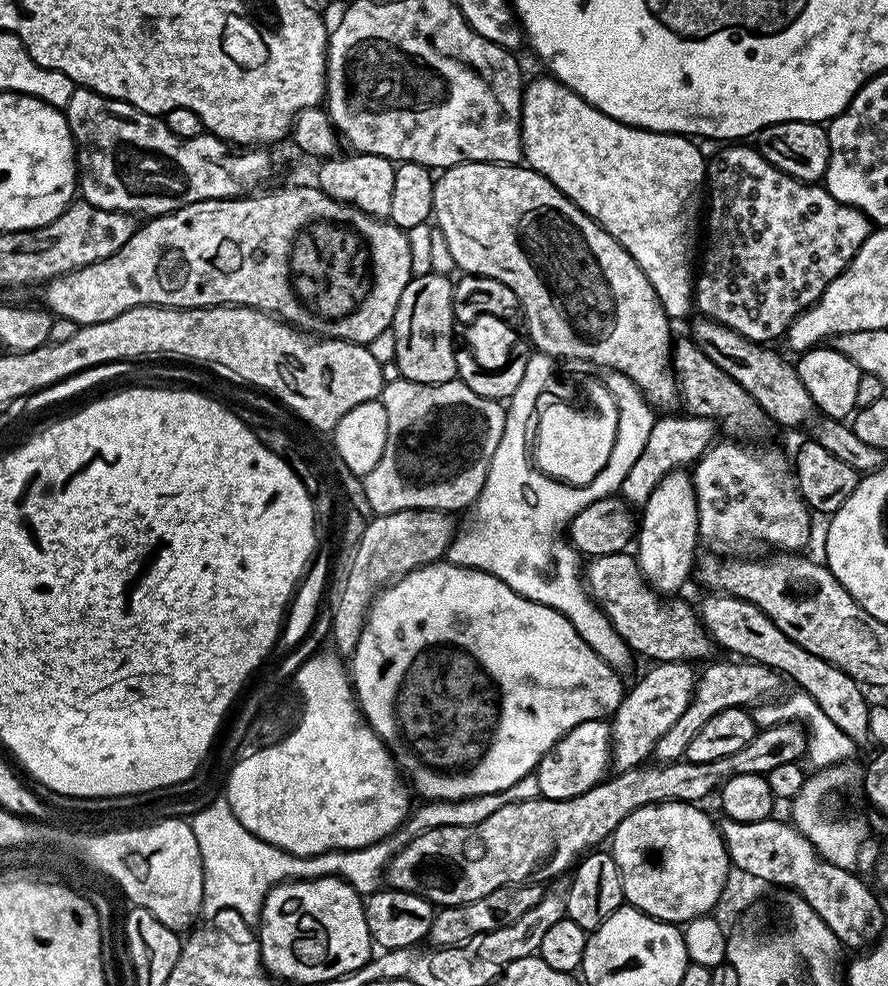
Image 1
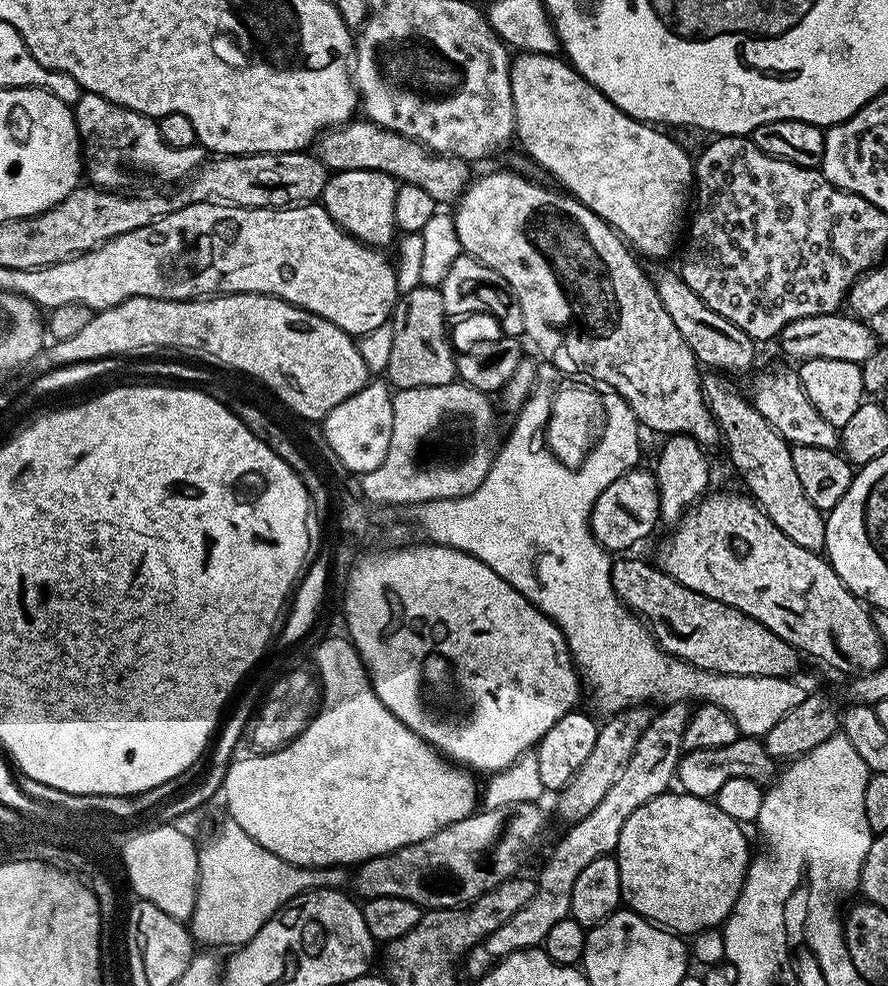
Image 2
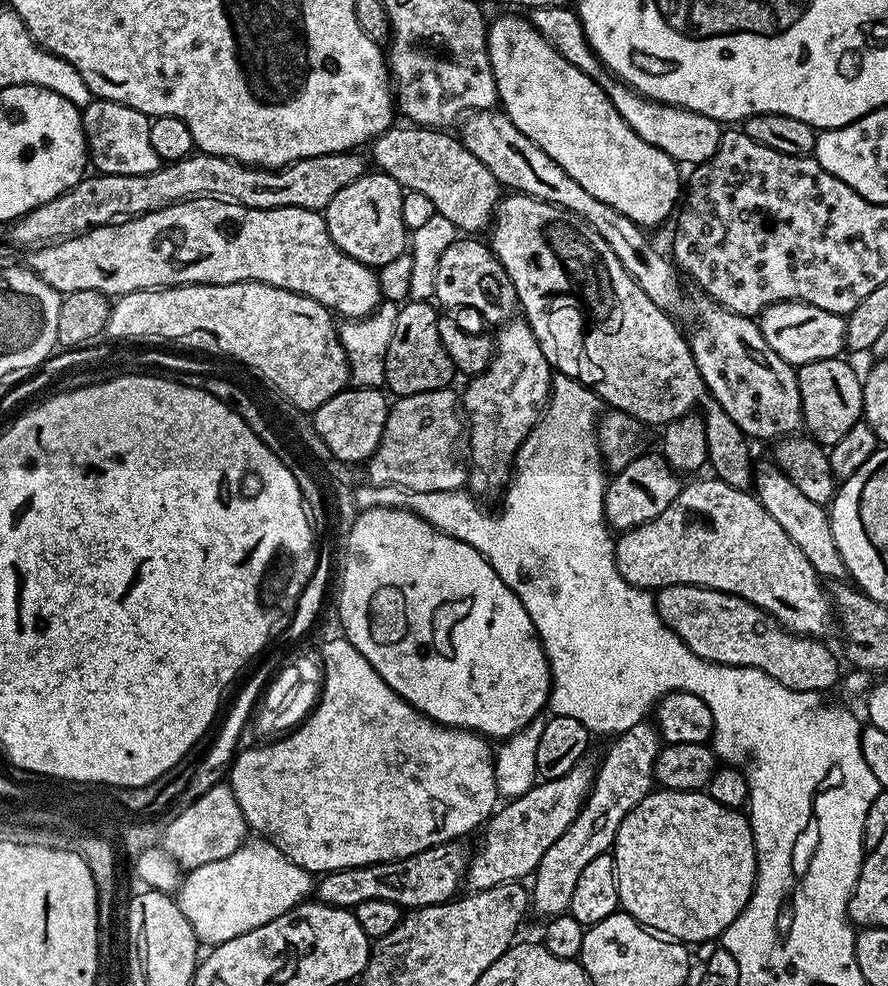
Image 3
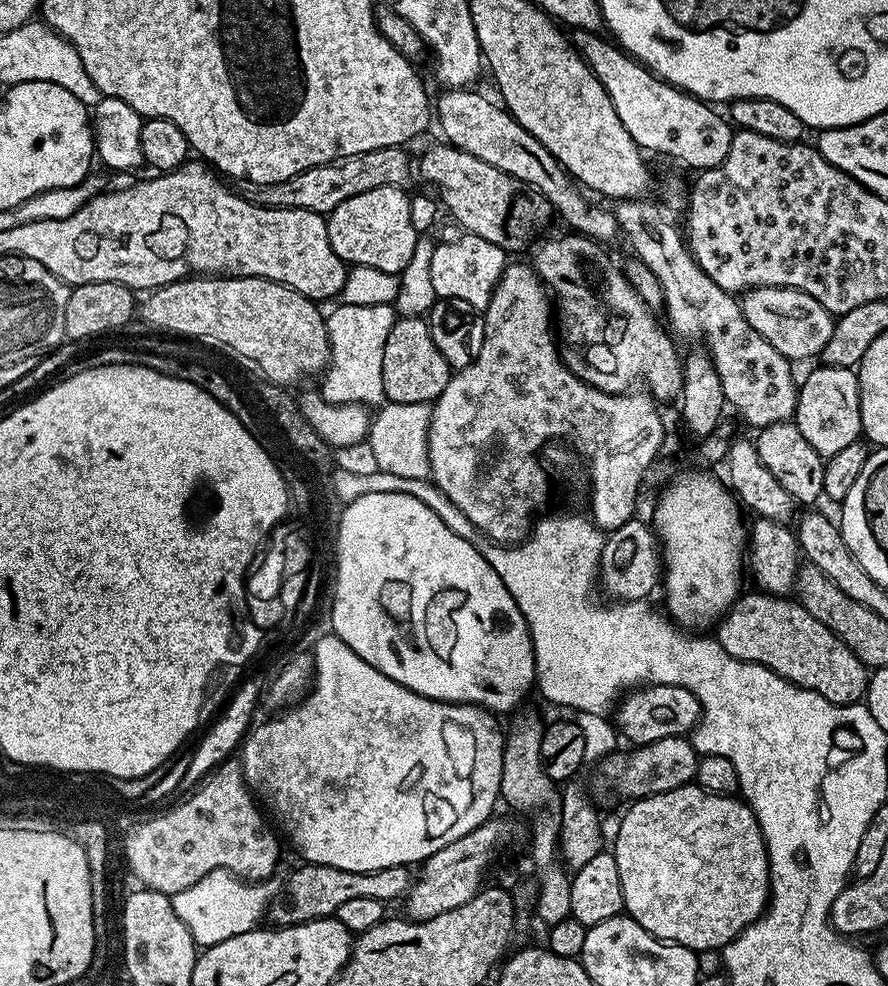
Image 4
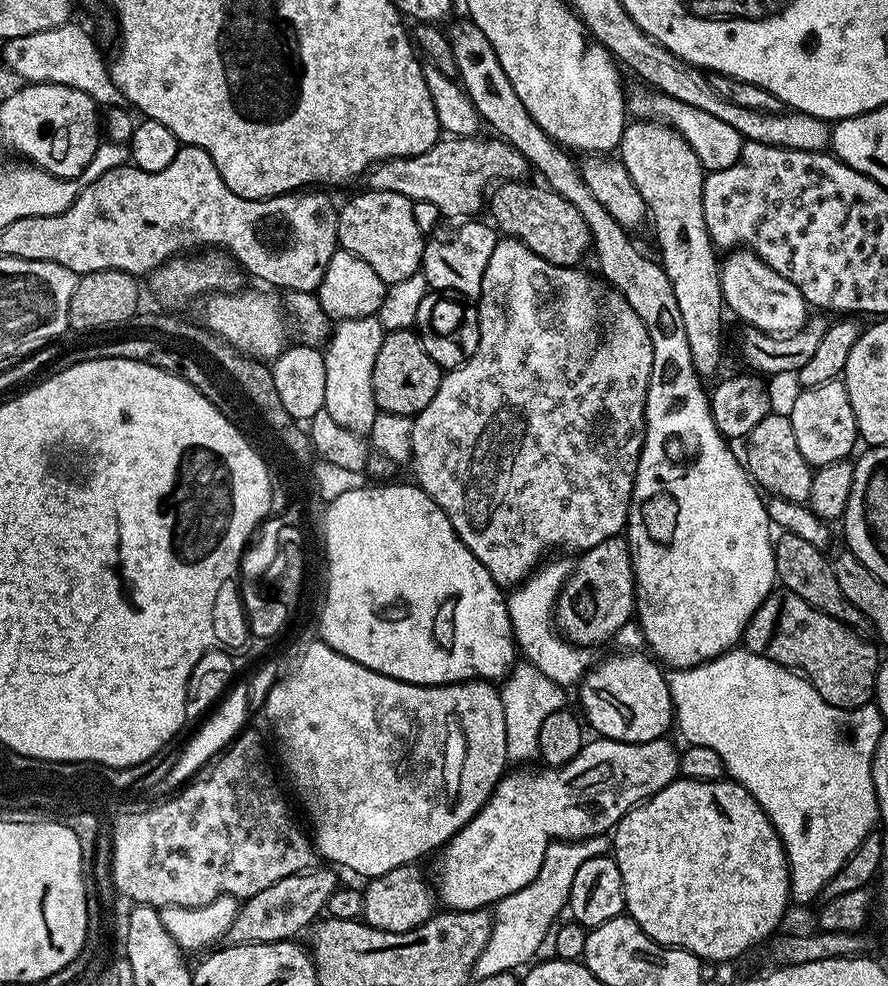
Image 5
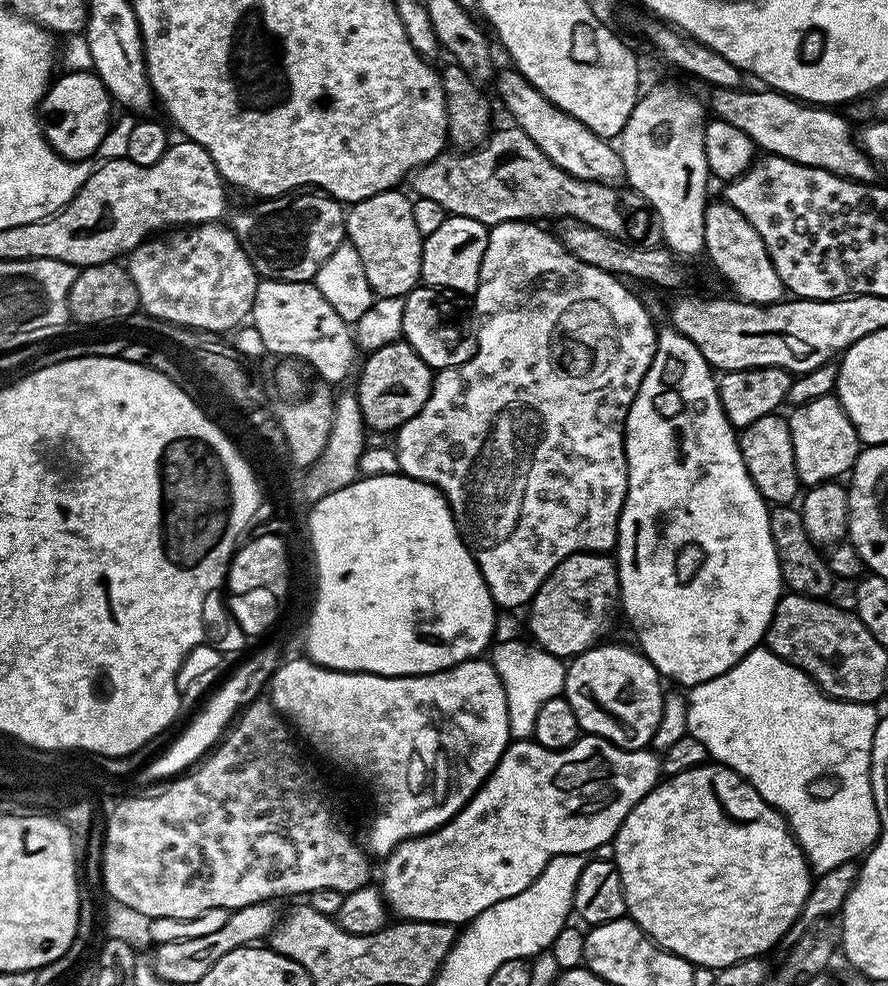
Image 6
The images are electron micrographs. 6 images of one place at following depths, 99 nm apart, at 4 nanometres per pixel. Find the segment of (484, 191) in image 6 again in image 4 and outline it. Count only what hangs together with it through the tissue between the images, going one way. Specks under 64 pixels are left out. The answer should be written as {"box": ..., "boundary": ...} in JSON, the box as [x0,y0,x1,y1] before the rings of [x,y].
{"box":[255,147,414,214],"boundary":[[[403,147],[383,148],[382,150],[366,150],[362,154],[344,156],[331,164],[319,164],[313,168],[294,174],[294,178],[286,178],[286,182],[274,182],[255,189],[255,203],[265,208],[297,208],[327,214],[334,211],[346,198],[354,198],[354,194],[366,194],[366,190],[378,190],[378,186],[407,185],[407,180],[414,176],[414,164],[408,161]]]}

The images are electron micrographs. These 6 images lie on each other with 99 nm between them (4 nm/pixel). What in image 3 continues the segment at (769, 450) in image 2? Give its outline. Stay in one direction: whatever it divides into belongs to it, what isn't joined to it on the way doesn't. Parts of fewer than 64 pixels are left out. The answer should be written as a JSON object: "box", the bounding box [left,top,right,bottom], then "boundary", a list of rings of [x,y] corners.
{"box":[754,462,848,582],"boundary":[[[774,462],[768,464],[757,463],[754,468],[754,495],[762,502],[766,514],[786,530],[790,542],[806,554],[810,566],[820,577],[828,582],[840,582],[848,576],[848,568],[842,562],[842,554],[838,554],[838,542],[834,542],[834,530],[829,509],[818,502],[810,502],[790,478],[782,474],[782,470]]]}

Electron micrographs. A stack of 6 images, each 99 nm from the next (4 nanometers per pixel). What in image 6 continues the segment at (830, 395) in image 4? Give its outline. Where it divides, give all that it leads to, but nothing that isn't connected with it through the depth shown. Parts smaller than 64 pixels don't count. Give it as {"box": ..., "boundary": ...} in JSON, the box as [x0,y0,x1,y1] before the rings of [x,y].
{"box":[787,395,862,485],"boundary":[[[835,395],[814,398],[814,402],[793,407],[791,411],[792,416],[789,415],[787,421],[794,442],[794,466],[801,485],[827,484],[847,477],[860,457],[862,445]]]}

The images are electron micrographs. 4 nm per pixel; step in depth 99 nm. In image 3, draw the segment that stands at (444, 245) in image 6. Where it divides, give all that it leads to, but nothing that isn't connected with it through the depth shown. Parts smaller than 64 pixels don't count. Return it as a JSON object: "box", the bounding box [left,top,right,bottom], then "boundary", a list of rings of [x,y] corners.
{"box":[434,238,518,326],"boundary":[[[457,238],[446,247],[438,258],[434,286],[437,301],[441,300],[448,308],[469,308],[493,326],[513,319],[518,308],[516,291],[502,262],[498,262],[491,247],[485,241],[483,244],[480,238]]]}

